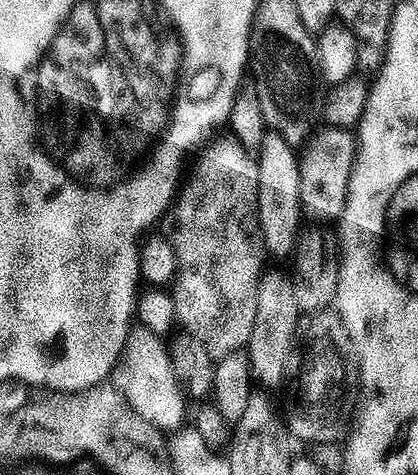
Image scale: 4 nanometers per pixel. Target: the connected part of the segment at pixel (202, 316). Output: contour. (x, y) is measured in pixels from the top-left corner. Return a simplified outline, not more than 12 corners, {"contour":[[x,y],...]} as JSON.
{"contour":[[211,139],[166,236],[174,312],[213,359],[244,350],[266,251],[258,164]]}

